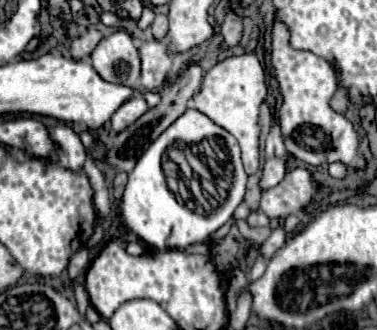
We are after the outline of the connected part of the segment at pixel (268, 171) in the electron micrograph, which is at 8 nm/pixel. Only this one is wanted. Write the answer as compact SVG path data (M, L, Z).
M278 156L266 158L264 168L262 168L262 180L260 180L262 190L276 186L276 184L278 184L278 182L280 182L280 180L286 176L288 158L290 158L290 156L284 156L284 158L278 158Z

